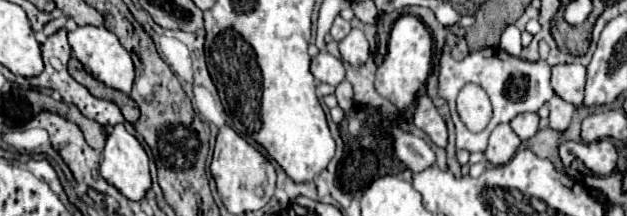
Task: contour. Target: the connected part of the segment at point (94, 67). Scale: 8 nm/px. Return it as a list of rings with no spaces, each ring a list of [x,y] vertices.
[[[79,26],[69,32],[69,44],[71,44],[73,54],[79,58],[79,62],[83,62],[85,70],[93,78],[101,80],[103,84],[107,84],[115,90],[131,94],[131,86],[133,86],[133,78],[135,78],[133,60],[131,60],[131,54],[121,46],[121,42],[117,40],[117,36],[113,32],[109,32],[107,28],[97,28],[97,26]]]

